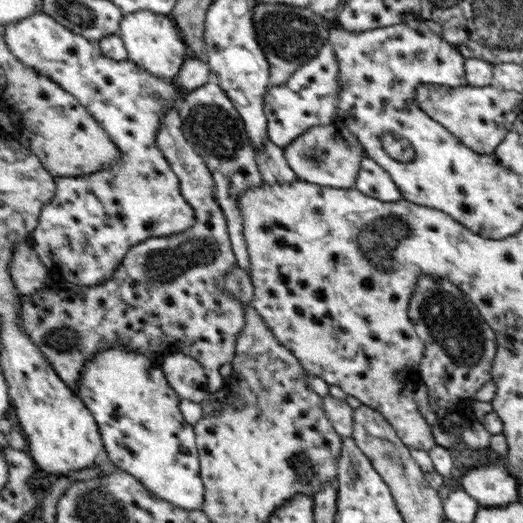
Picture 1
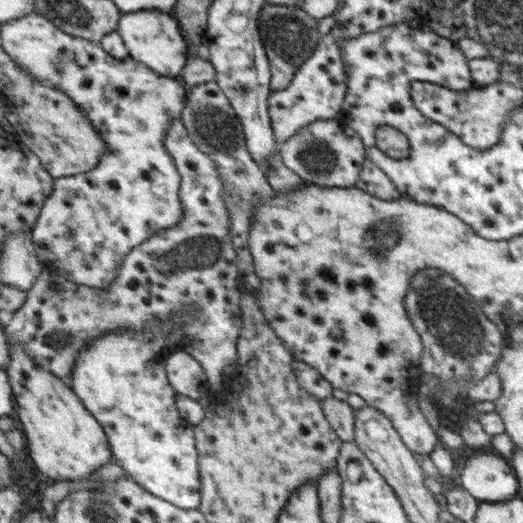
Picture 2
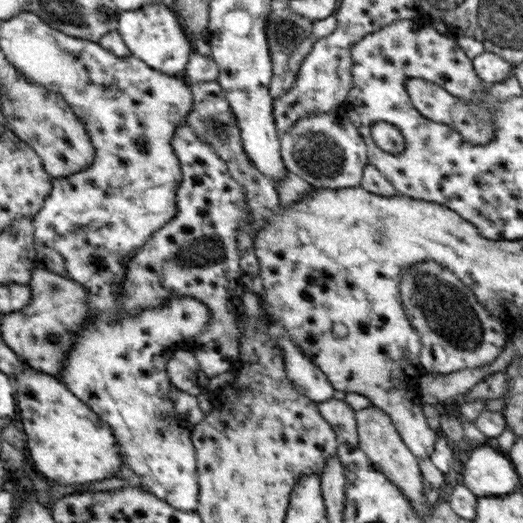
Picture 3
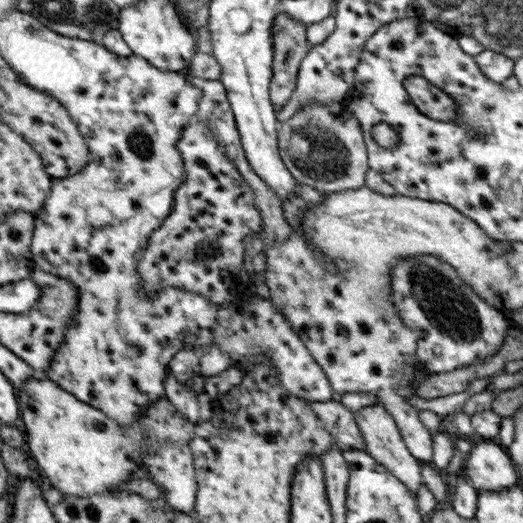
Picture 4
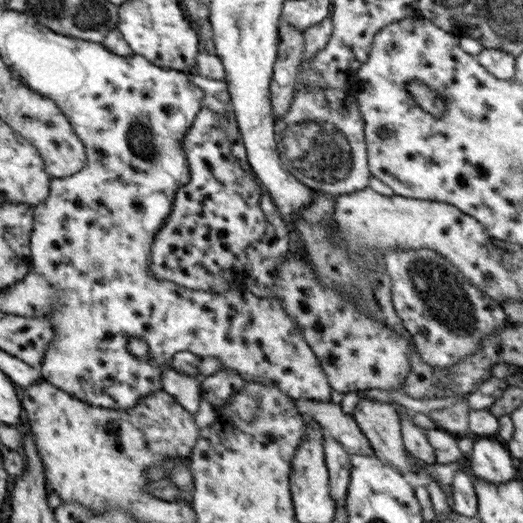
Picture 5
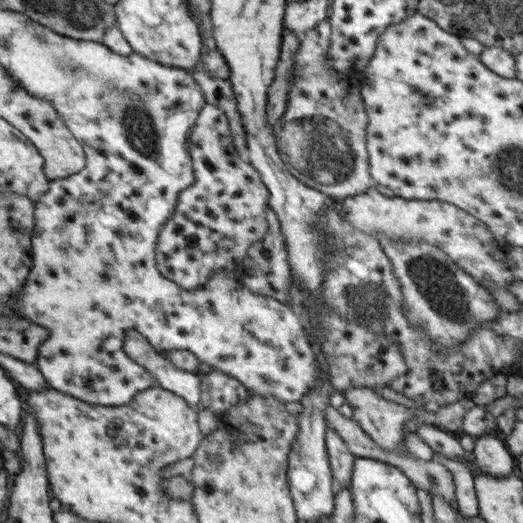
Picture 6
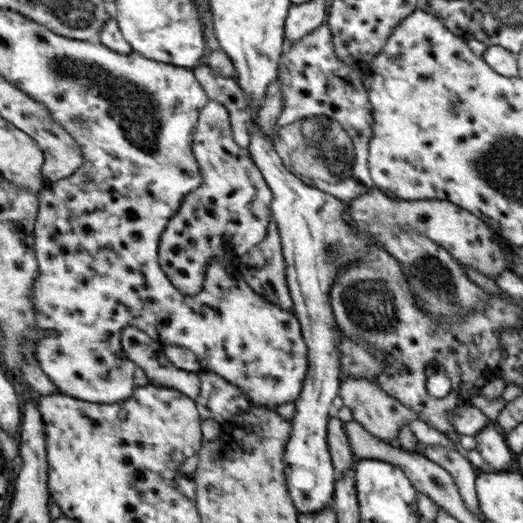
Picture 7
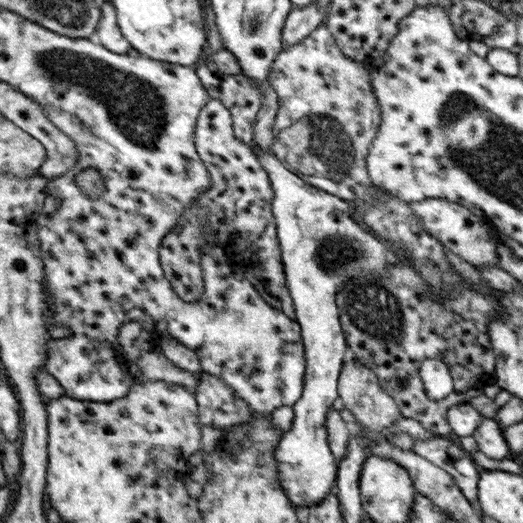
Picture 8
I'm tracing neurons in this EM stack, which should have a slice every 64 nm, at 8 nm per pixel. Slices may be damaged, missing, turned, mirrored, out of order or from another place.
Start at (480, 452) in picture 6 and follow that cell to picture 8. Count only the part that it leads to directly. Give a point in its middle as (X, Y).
(490, 441)

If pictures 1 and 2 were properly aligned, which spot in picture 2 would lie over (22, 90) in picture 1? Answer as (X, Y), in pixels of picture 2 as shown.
(22, 90)

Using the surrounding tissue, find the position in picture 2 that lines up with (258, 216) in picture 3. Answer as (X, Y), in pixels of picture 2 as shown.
(258, 216)

